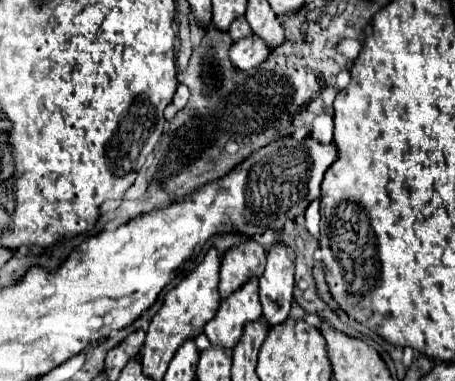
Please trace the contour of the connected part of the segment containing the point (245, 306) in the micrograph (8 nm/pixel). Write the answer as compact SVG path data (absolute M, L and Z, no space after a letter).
M253 278L235 294L221 300L217 316L205 326L205 336L213 346L233 350L243 336L245 324L255 322L259 318L259 286Z

